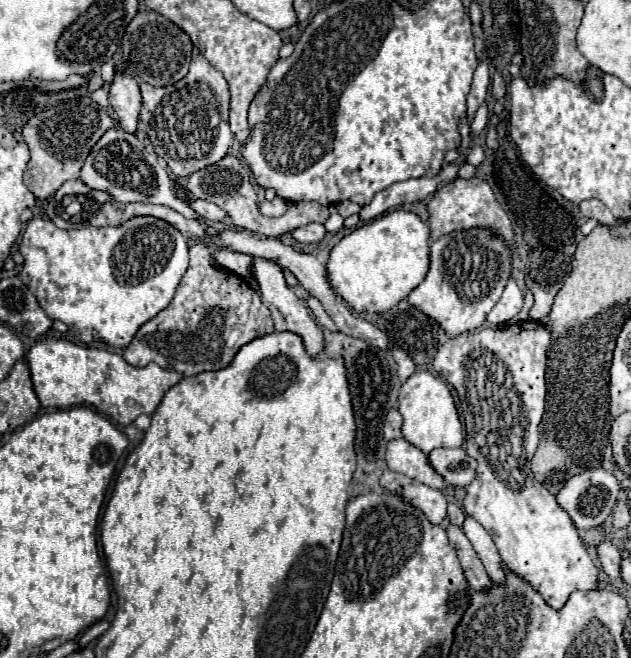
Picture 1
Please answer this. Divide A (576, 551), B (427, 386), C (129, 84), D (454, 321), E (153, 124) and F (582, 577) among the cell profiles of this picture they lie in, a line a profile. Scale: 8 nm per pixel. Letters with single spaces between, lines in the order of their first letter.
A F
B
C
D
E

